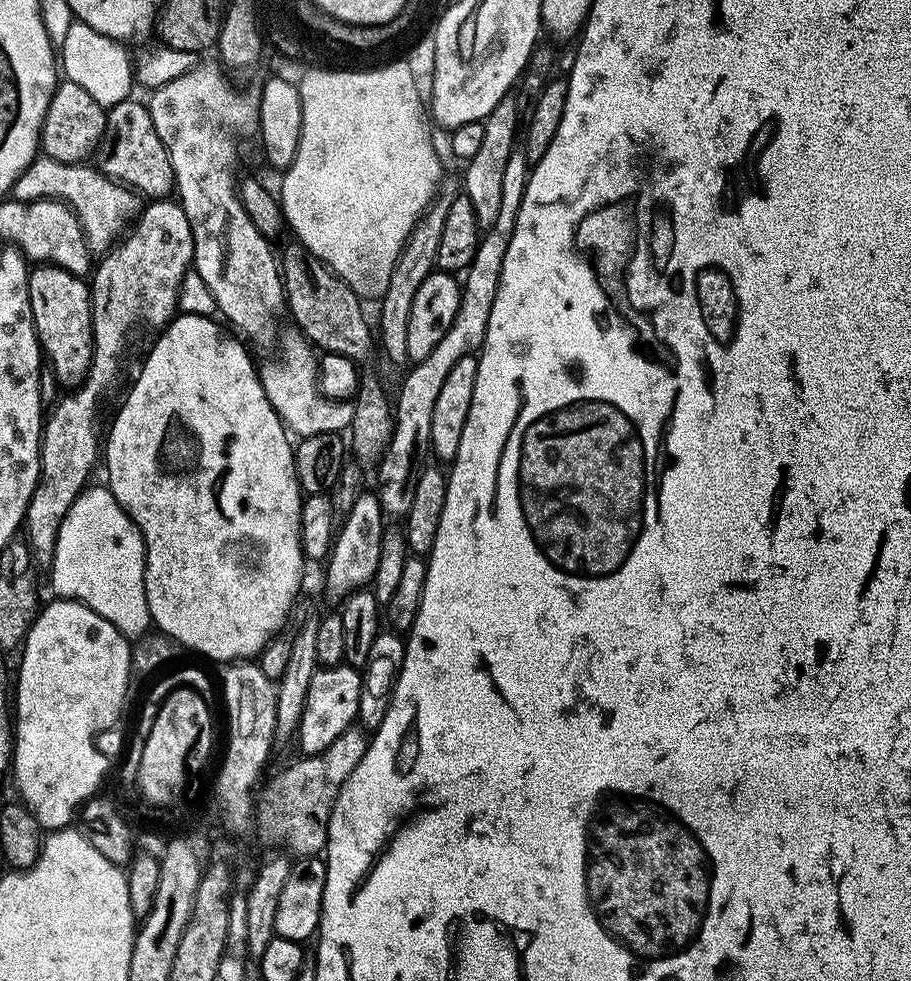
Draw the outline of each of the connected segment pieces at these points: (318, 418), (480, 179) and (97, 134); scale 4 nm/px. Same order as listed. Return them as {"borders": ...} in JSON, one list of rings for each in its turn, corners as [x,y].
{"borders":[[[[291,331],[283,333],[284,349],[273,360],[266,361],[258,368],[260,381],[266,390],[266,398],[270,398],[270,406],[280,415],[280,421],[289,433],[296,435],[297,432],[297,437],[300,438],[324,434],[328,428],[335,427],[334,424],[347,425],[353,405],[348,400],[331,400],[323,396],[316,381],[317,353],[299,331]]],[[[505,98],[494,106],[494,110],[483,121],[484,133],[482,146],[472,160],[467,161],[468,168],[462,175],[463,195],[470,198],[470,206],[474,206],[474,214],[478,226],[486,230],[498,218],[498,209],[502,206],[502,178],[506,171],[506,158],[510,158],[512,149],[518,144],[518,128],[516,132],[516,104],[512,98]]],[[[67,78],[61,79],[56,85],[56,92],[50,98],[44,125],[40,128],[40,148],[43,155],[68,164],[87,161],[97,151],[104,136],[107,126],[105,113],[106,108],[96,102],[82,86]]]]}

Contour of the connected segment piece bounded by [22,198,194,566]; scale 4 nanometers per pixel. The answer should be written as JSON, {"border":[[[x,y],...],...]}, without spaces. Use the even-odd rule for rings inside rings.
{"border":[[[175,199],[145,203],[134,222],[132,233],[101,255],[91,273],[92,361],[86,378],[57,399],[42,424],[40,477],[24,516],[22,536],[28,539],[33,558],[44,566],[51,565],[56,552],[56,535],[62,518],[66,518],[70,506],[84,491],[92,467],[101,459],[102,432],[96,429],[96,419],[100,416],[100,403],[120,380],[120,363],[124,360],[128,335],[140,316],[144,316],[150,327],[160,330],[177,315],[180,287],[194,264],[194,234],[184,208]]]}

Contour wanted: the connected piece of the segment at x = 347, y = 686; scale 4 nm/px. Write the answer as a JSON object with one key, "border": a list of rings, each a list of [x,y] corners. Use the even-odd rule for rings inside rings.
{"border":[[[343,662],[332,667],[321,667],[310,678],[310,690],[306,698],[304,713],[300,719],[298,737],[300,752],[306,756],[317,756],[338,734],[342,734],[356,721],[358,694],[360,693],[360,672],[351,664]]]}

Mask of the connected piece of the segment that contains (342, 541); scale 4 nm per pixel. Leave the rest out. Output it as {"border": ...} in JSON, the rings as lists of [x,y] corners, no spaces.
{"border":[[[361,494],[354,502],[354,506],[350,506],[343,520],[330,547],[324,578],[325,597],[329,601],[337,600],[337,602],[363,589],[371,581],[374,570],[378,568],[380,539],[384,537],[386,531],[384,525],[386,518],[380,510],[380,499],[375,494]]]}

